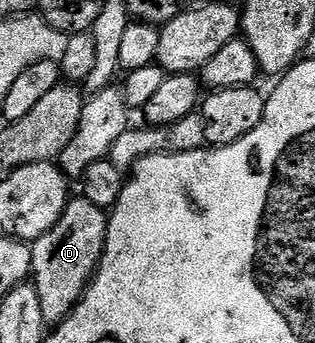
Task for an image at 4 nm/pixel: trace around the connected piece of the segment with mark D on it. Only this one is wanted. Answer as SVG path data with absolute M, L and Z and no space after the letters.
M77 195L70 200L69 206L65 208L59 219L59 223L55 223L55 227L51 227L51 231L44 233L38 241L32 242L32 276L35 278L36 287L40 291L46 322L60 323L64 321L81 301L81 298L84 297L86 291L89 290L94 277L97 276L97 270L102 268L107 252L109 218L110 214L93 203L91 199L87 199L83 195Z

